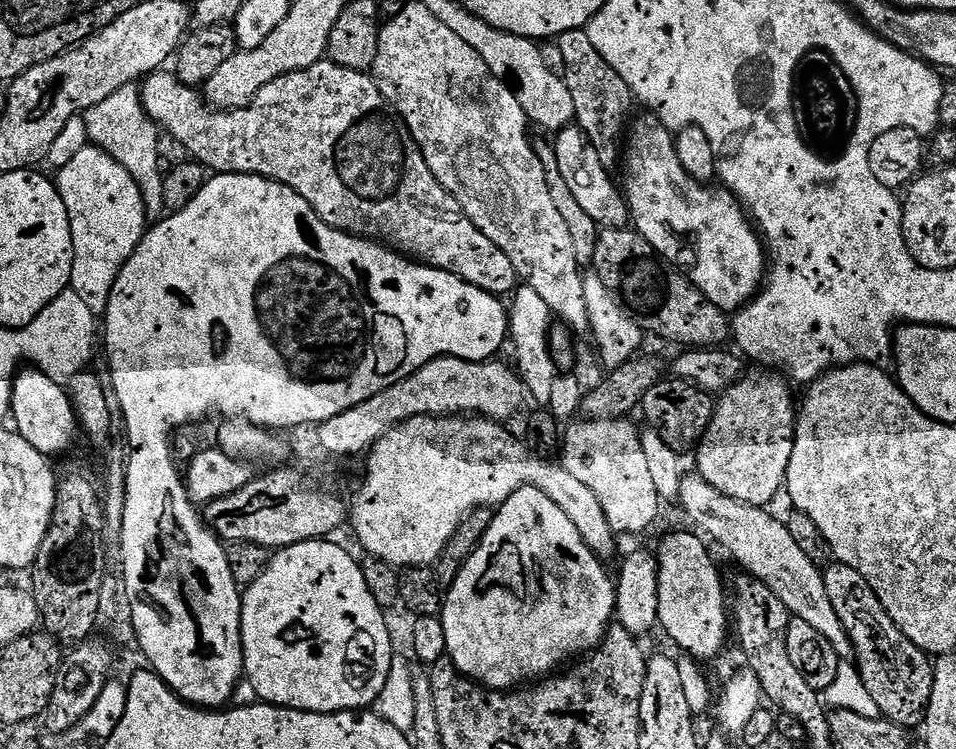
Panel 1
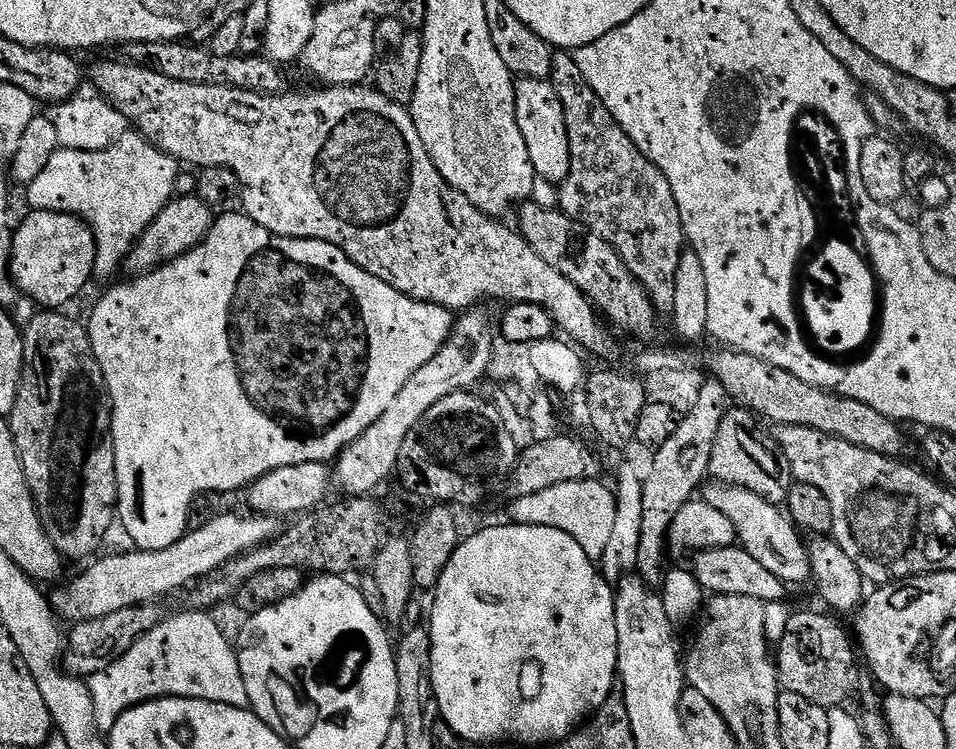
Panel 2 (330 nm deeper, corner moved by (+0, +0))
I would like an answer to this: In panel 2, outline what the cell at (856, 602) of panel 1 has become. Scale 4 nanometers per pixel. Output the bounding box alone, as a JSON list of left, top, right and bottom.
[702,482,812,585]

